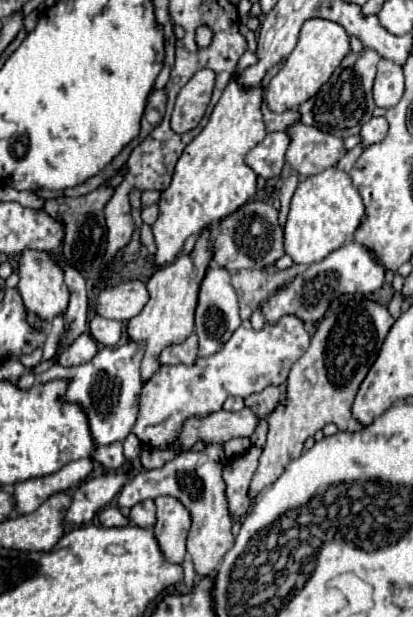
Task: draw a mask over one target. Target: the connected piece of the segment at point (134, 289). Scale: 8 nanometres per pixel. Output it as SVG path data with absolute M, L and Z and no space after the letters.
M128 281L100 291L98 295L98 311L106 319L130 321L136 317L148 301L148 289L142 281Z

